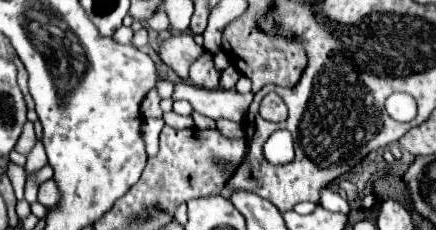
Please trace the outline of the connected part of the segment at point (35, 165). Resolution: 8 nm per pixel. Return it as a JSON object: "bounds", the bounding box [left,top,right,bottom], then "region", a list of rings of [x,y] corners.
{"bounds":[25,140,47,173],"region":[[[38,140],[29,155],[27,156],[27,162],[25,165],[26,173],[32,173],[39,170],[47,164],[47,155],[42,143],[42,140]]]}

